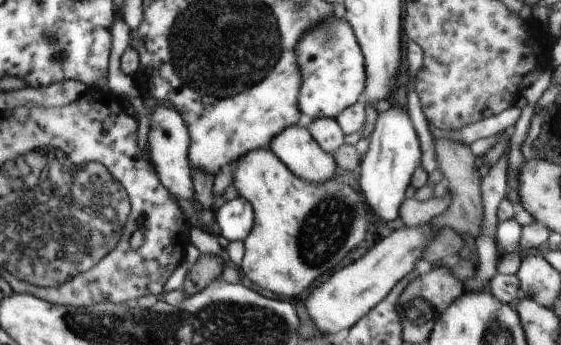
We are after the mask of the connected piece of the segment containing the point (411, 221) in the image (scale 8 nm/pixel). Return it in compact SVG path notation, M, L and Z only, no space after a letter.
M447 191L445 199L431 197L425 201L419 201L415 198L405 198L405 201L399 208L399 217L406 227L419 227L430 223L433 217L445 213L451 205L451 193Z

